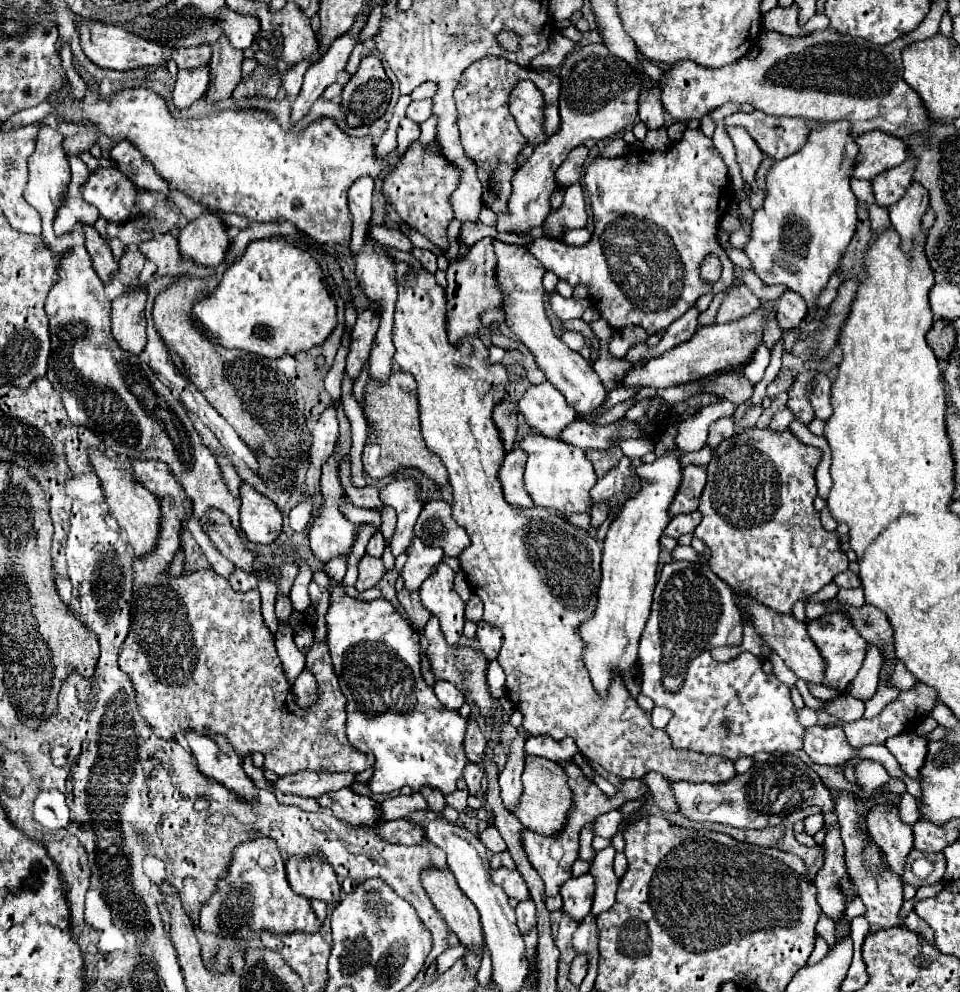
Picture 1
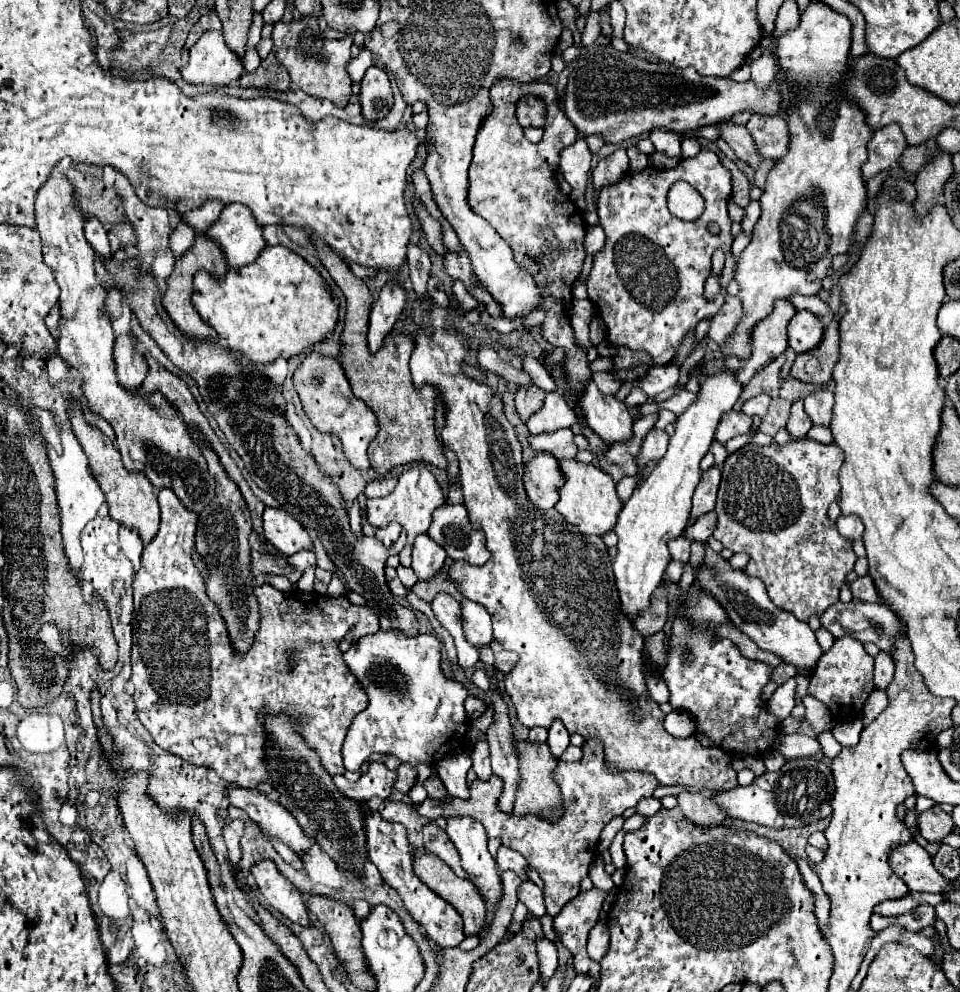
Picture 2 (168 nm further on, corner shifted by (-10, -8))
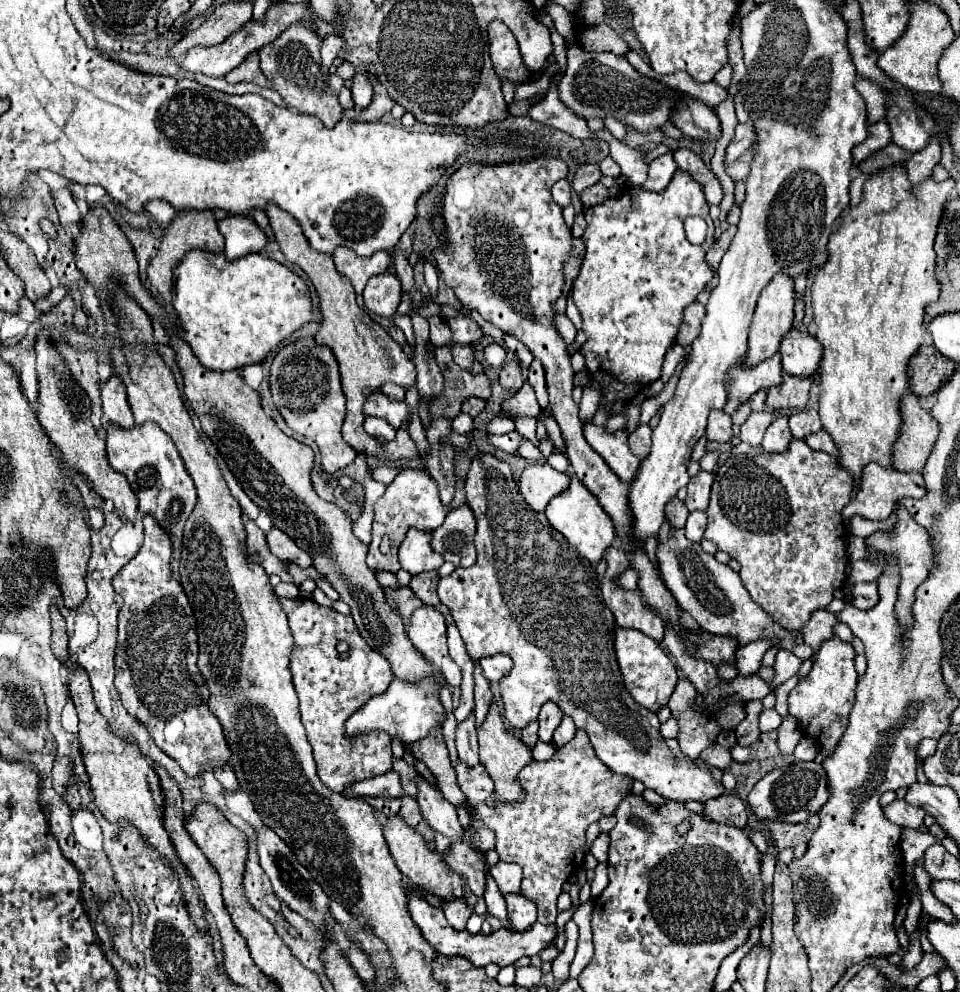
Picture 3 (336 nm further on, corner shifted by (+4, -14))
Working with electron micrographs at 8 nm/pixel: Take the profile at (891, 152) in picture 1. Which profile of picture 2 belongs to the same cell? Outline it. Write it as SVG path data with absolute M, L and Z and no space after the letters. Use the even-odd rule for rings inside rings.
M892 123L884 129L874 131L874 137L868 143L868 159L862 165L864 179L870 179L880 171L898 167L898 157L902 155L906 145L908 143L906 143L904 133L900 131L898 123Z

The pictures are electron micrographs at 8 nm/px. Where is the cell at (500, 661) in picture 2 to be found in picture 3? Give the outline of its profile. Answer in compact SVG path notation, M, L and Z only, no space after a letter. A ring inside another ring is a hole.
M500 653L500 655L492 655L492 657L484 657L478 661L482 667L482 673L488 681L496 683L502 677L508 675L508 671L512 669L512 659L508 659L508 655Z

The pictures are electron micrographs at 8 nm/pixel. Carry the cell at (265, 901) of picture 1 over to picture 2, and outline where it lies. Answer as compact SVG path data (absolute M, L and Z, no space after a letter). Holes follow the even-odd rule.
M272 861L256 863L252 867L252 875L258 883L260 893L276 911L280 911L292 923L298 923L298 925L310 923L310 915L302 903L300 891L276 869Z

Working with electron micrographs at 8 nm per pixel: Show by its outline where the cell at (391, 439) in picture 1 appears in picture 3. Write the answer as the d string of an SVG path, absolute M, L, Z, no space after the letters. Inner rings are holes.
M268 207L266 213L270 217L270 227L280 243L282 253L286 255L286 259L290 263L296 263L298 267L304 269L304 273L312 279L312 283L318 291L320 309L322 309L324 319L322 319L322 325L320 325L314 339L318 345L332 349L332 353L338 361L338 367L340 367L342 391L346 395L346 407L348 407L346 421L342 427L344 441L356 453L364 453L366 457L374 457L374 459L382 459L382 461L400 461L400 459L420 457L416 443L406 429L398 429L396 439L388 445L382 445L372 435L368 435L362 427L364 425L362 409L364 409L364 403L368 401L368 395L378 391L388 381L394 385L400 385L404 389L408 389L408 387L412 387L412 383L416 383L416 369L412 367L410 357L404 353L402 345L398 345L364 309L358 307L356 293L354 293L350 281L336 271L332 257L320 255L318 251L312 251L312 247L308 247L308 241L304 239L300 223L296 223L296 219L292 219L292 215L288 215L286 211L280 211L278 207Z

